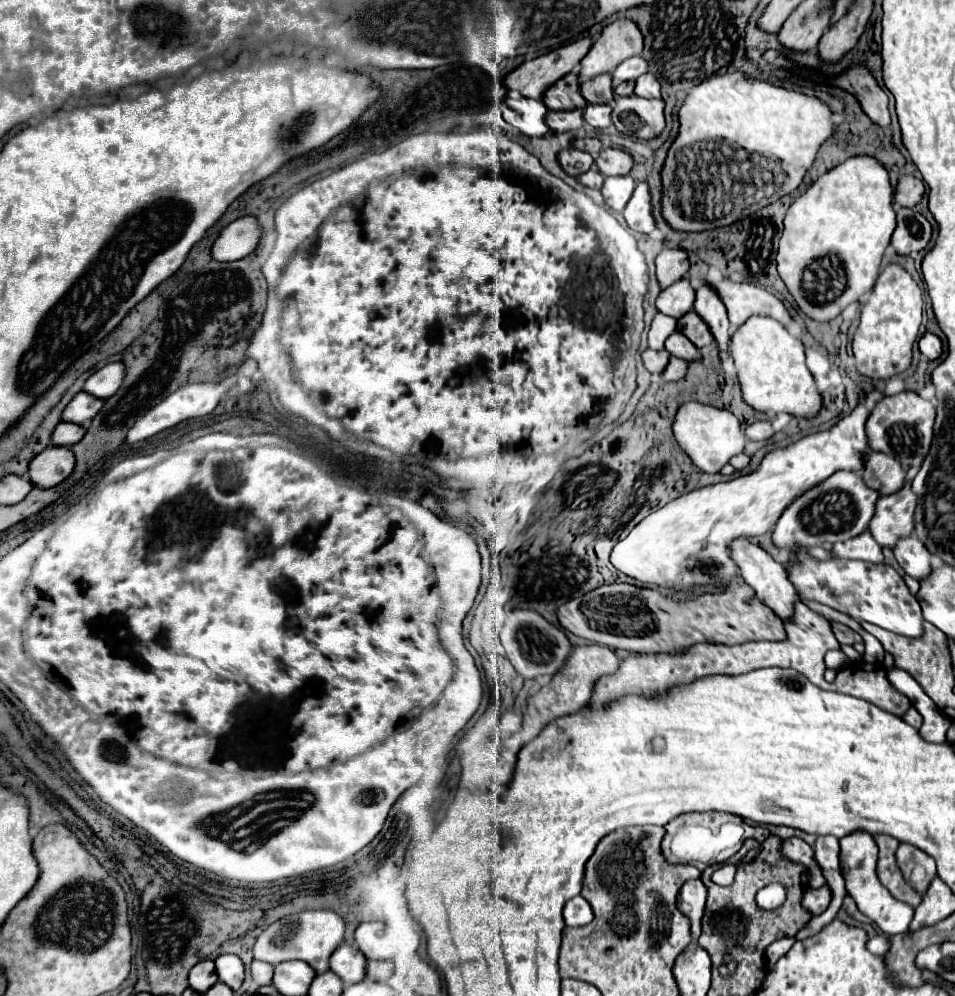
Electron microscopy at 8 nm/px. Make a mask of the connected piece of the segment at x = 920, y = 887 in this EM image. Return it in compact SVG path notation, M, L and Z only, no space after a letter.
M910 844L898 846L896 860L906 882L914 886L918 892L924 892L930 886L932 878L936 876L936 862L928 854L918 852L918 848Z

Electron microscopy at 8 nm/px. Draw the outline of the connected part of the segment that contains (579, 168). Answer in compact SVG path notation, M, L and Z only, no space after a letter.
M566 148L558 154L558 162L568 174L580 176L582 172L590 170L590 166L594 164L594 158L588 152L582 152L576 148Z

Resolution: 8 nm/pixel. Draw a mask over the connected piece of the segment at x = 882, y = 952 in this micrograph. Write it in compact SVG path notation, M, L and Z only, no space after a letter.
M874 936L868 940L868 950L878 956L886 956L890 952L890 938L888 936Z

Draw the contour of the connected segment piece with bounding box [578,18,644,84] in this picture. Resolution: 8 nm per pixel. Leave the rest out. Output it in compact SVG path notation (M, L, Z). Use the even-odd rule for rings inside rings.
M620 18L608 24L602 36L594 42L590 54L586 54L586 58L580 62L580 84L598 74L614 72L618 64L622 64L626 58L642 54L642 50L644 36L636 22L630 18Z

